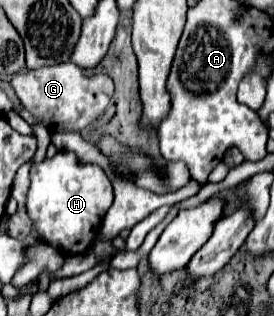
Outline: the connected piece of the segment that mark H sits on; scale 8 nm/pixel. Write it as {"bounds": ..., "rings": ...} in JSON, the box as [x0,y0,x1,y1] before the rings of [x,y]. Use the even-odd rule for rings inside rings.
{"bounds":[27,151,113,255],"rings":[[[57,151],[55,157],[43,159],[41,163],[31,167],[31,185],[27,191],[27,215],[33,221],[35,229],[41,235],[41,241],[55,247],[63,255],[83,255],[91,249],[93,239],[97,235],[97,229],[107,213],[107,209],[113,203],[113,187],[107,179],[105,171],[97,163],[79,163],[77,155],[73,151]]]}

